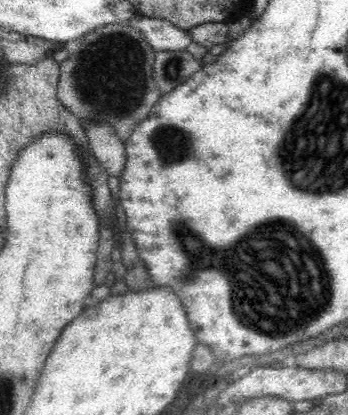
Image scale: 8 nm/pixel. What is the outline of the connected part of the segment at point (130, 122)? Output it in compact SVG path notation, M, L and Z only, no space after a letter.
M128 21L104 25L80 38L79 51L60 64L60 78L57 88L57 100L73 114L81 125L105 124L113 126L115 136L123 145L131 137L132 131L152 112L161 94L153 80L153 61L155 52L147 44L139 31L133 29Z

